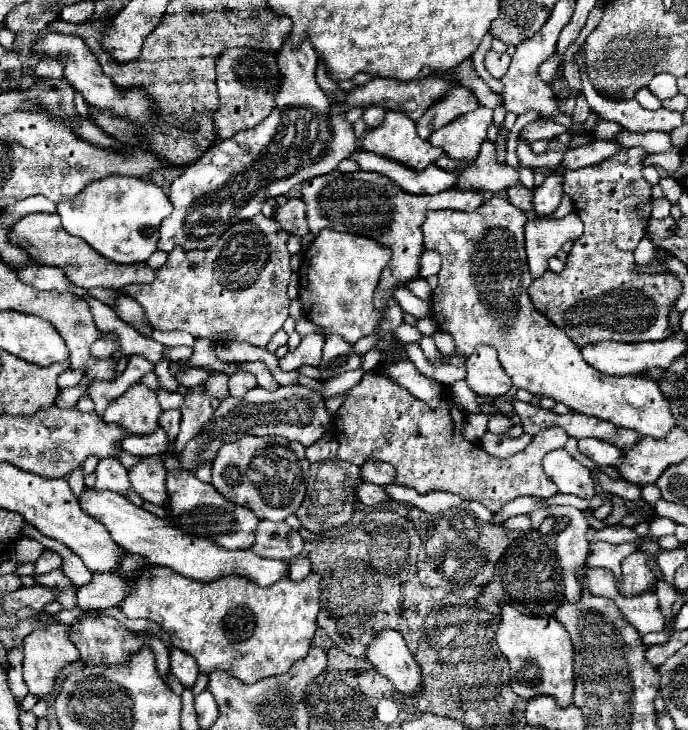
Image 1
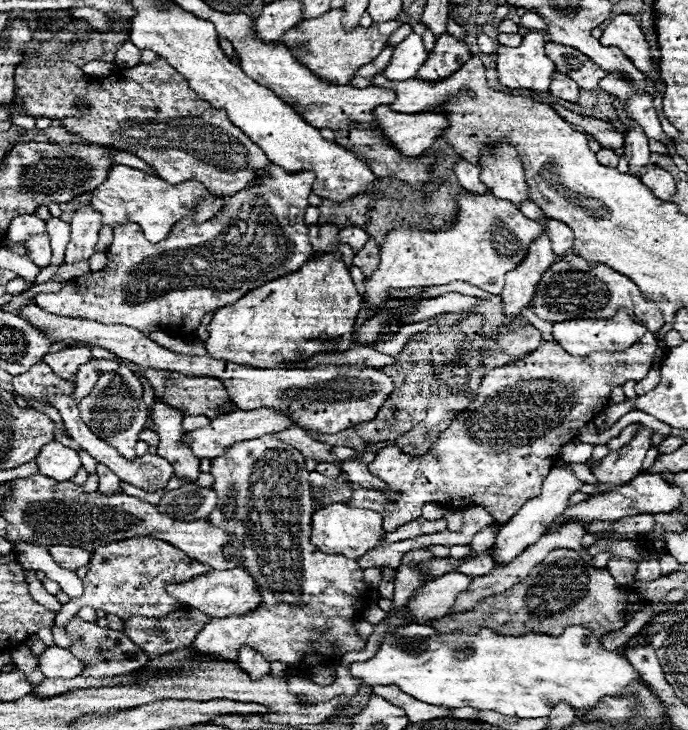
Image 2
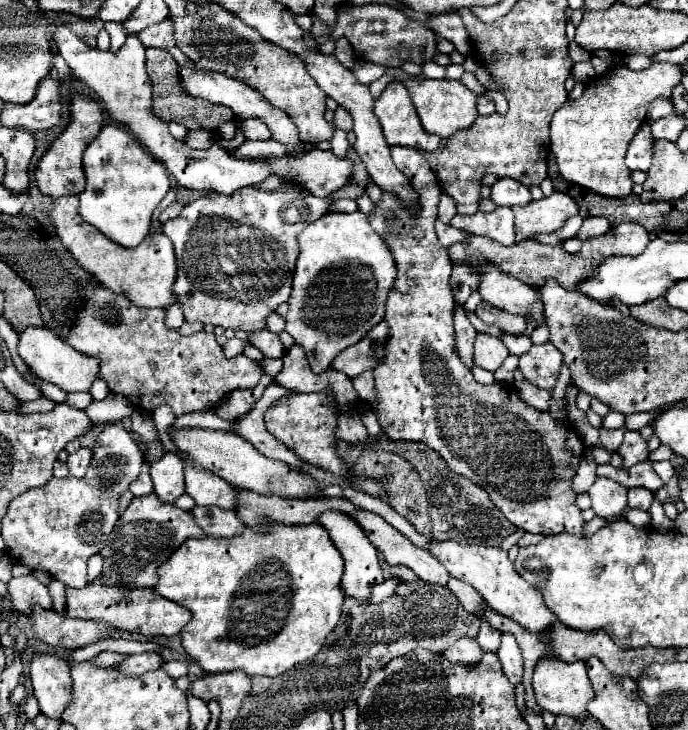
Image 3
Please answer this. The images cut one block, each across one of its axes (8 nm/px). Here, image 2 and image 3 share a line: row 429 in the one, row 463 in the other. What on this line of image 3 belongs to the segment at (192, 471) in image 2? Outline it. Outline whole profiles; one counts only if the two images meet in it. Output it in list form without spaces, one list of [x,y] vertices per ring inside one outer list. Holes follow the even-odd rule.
[[[168,452],[154,462],[150,466],[150,476],[154,492],[162,502],[172,504],[180,494],[184,494],[184,466],[176,454]]]

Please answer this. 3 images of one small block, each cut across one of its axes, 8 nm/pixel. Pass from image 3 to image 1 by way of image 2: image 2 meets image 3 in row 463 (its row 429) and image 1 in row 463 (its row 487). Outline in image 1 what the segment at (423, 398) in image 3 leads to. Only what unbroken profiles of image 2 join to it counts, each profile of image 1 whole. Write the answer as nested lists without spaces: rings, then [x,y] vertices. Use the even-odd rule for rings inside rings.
[[[380,368],[366,372],[362,376],[360,384],[346,392],[342,406],[334,414],[332,428],[334,428],[334,436],[340,444],[338,446],[340,460],[352,462],[356,466],[360,466],[366,458],[388,462],[396,468],[394,482],[398,486],[414,488],[418,494],[450,492],[450,494],[460,496],[462,500],[476,500],[492,512],[498,512],[504,504],[508,504],[510,500],[514,500],[522,494],[542,494],[544,498],[548,498],[546,494],[556,494],[558,490],[556,490],[554,482],[550,482],[550,478],[546,478],[546,474],[542,470],[542,458],[550,450],[564,448],[564,444],[568,440],[568,434],[562,428],[550,428],[550,430],[542,430],[540,434],[536,434],[534,440],[522,452],[516,452],[510,458],[490,456],[478,442],[470,442],[462,436],[464,414],[452,402],[448,386],[442,386],[442,402],[436,410],[432,410],[426,402],[414,398],[406,388],[402,388],[398,382],[394,382]]]

